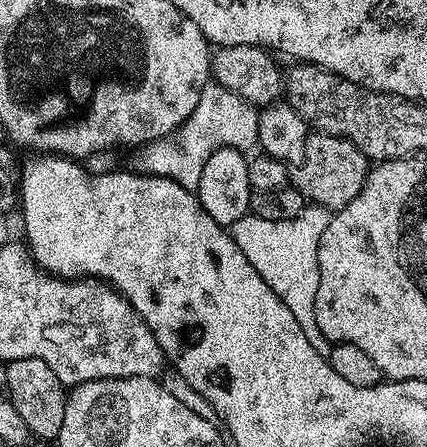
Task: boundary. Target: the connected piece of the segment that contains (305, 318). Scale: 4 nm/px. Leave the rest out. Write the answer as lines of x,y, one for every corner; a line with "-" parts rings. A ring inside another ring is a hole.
314,205
304,206
297,217
289,221
265,221
261,217
250,213
242,215
232,227
231,236
235,239
237,249
249,257
249,265
261,273
261,281
285,301
289,313
305,329
305,337
309,337
309,345
317,349
327,357
332,348
331,342
317,329
317,313
315,312
315,302
317,301
317,285
321,281
319,272
319,246
321,245
321,233
329,225
332,212
325,207

